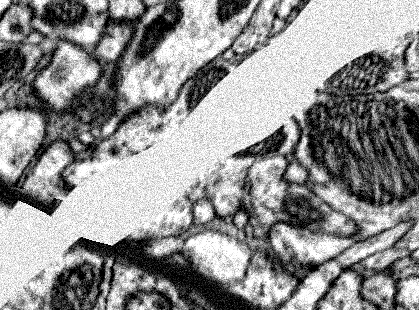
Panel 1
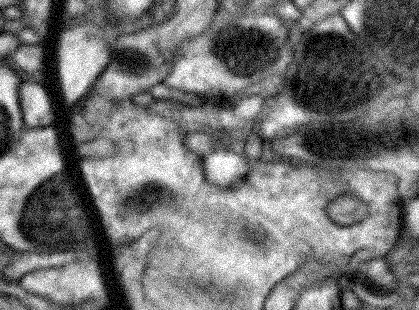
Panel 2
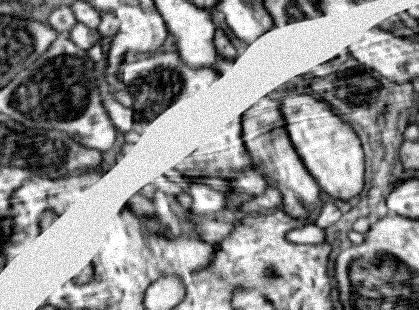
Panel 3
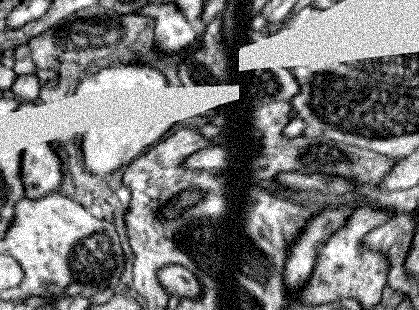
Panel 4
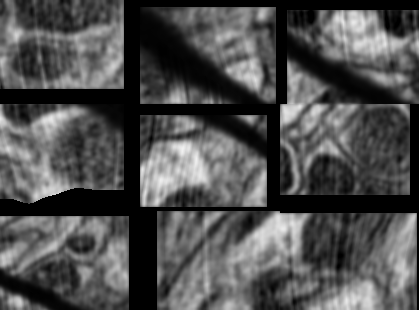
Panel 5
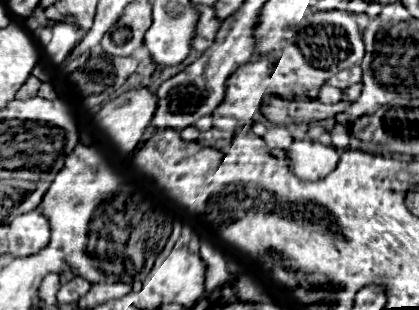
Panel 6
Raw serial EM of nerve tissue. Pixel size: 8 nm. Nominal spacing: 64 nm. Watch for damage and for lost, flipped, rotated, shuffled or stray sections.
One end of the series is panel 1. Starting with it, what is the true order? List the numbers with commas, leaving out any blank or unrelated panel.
1, 4, 5, 6, 2, 3

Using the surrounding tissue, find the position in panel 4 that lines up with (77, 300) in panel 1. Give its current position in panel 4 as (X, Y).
(100, 268)

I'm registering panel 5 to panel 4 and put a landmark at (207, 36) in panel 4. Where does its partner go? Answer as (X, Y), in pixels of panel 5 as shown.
(176, 283)

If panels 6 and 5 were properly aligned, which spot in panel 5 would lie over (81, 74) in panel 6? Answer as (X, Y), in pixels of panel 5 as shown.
(47, 275)

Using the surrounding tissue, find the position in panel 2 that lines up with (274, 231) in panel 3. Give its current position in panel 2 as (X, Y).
(149, 140)

